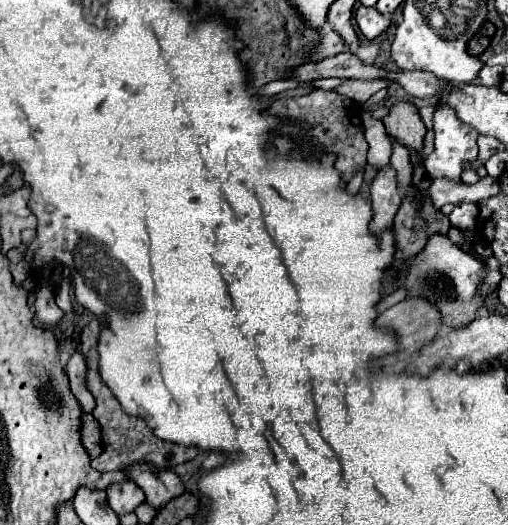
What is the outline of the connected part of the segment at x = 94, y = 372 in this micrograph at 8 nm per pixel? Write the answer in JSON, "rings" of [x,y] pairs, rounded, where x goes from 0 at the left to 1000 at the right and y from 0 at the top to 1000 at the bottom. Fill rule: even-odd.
{"rings":[[[179,611],[163,630],[159,630],[159,646],[152,657],[152,669],[159,676],[167,676],[171,688],[171,726],[167,733],[175,737],[179,752],[187,756],[187,779],[183,779],[183,794],[195,802],[199,810],[199,836],[203,836],[203,863],[179,878],[179,890],[191,897],[234,897],[254,882],[266,878],[289,878],[313,893],[329,893],[329,890],[344,890],[352,882],[368,882],[376,874],[384,874],[384,867],[392,863],[384,851],[364,851],[364,848],[344,848],[344,844],[329,844],[317,840],[309,832],[301,832],[301,821],[293,813],[285,813],[281,798],[258,794],[250,790],[238,771],[230,768],[230,760],[222,756],[222,749],[199,730],[195,718],[195,703],[191,703],[191,646],[195,646],[195,615]]]}

